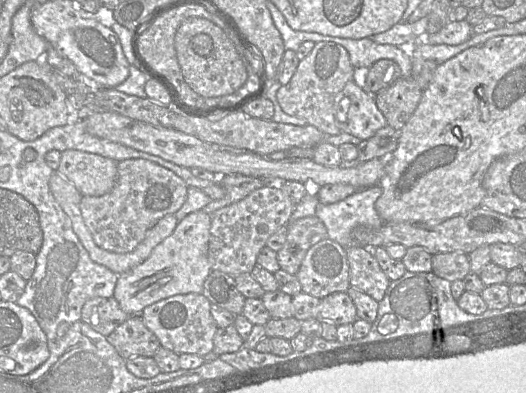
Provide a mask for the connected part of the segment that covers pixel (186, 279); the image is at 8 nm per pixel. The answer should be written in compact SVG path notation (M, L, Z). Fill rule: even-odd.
M203 210L188 214L145 261L118 276L113 297L123 311L129 315L141 314L145 307L162 299L202 292L204 281L211 271L208 259L211 217Z

